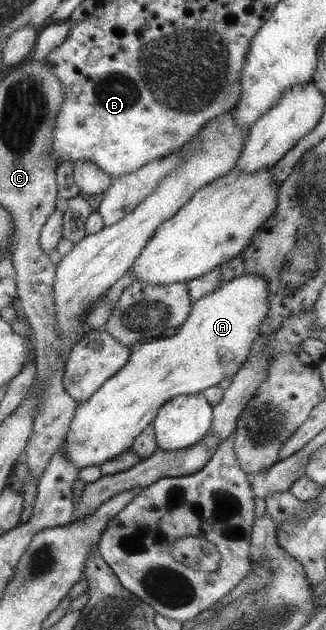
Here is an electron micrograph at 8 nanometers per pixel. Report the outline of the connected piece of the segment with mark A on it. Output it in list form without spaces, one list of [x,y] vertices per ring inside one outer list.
[[[245,274],[192,302],[189,314],[174,331],[159,339],[137,343],[127,362],[108,378],[85,402],[78,403],[69,423],[63,446],[67,458],[79,471],[85,466],[97,466],[130,448],[133,439],[152,422],[164,402],[180,394],[195,394],[215,386],[223,378],[233,376],[248,359],[251,343],[260,334],[260,326],[268,313],[268,286],[257,274]]]

